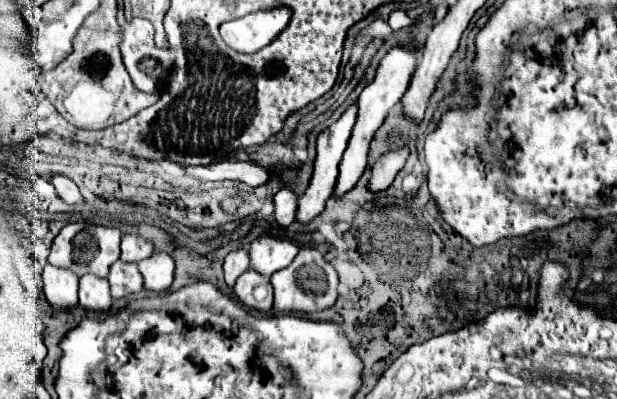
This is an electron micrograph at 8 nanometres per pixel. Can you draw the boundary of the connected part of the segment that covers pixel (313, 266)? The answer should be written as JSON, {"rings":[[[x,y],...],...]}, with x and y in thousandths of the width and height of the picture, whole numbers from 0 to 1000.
{"rings":[[[488,622],[481,647],[465,672],[439,692],[439,712],[446,722],[446,782],[514,782],[543,762],[549,697],[543,672],[514,622]]]}

